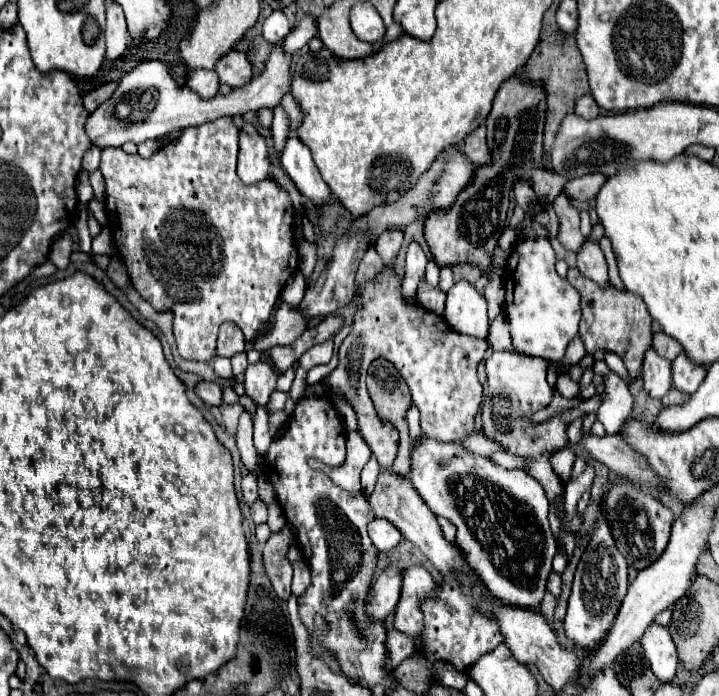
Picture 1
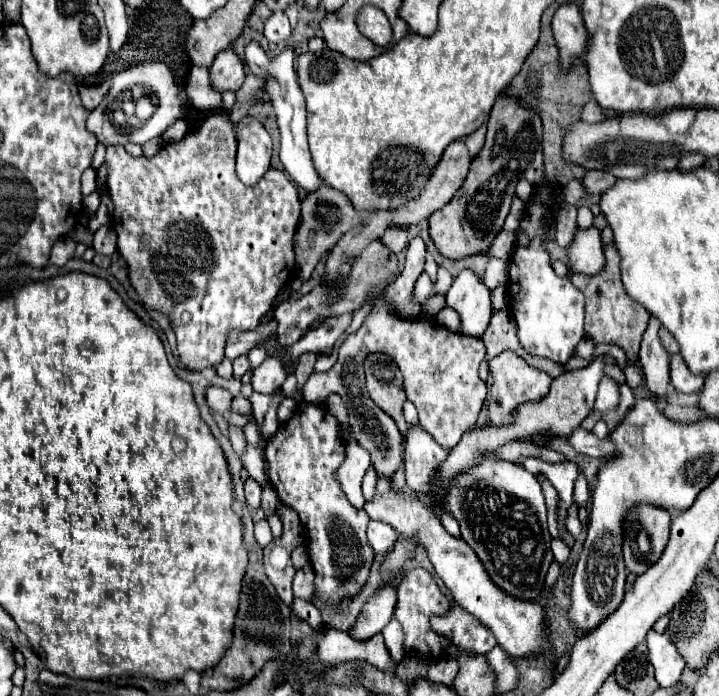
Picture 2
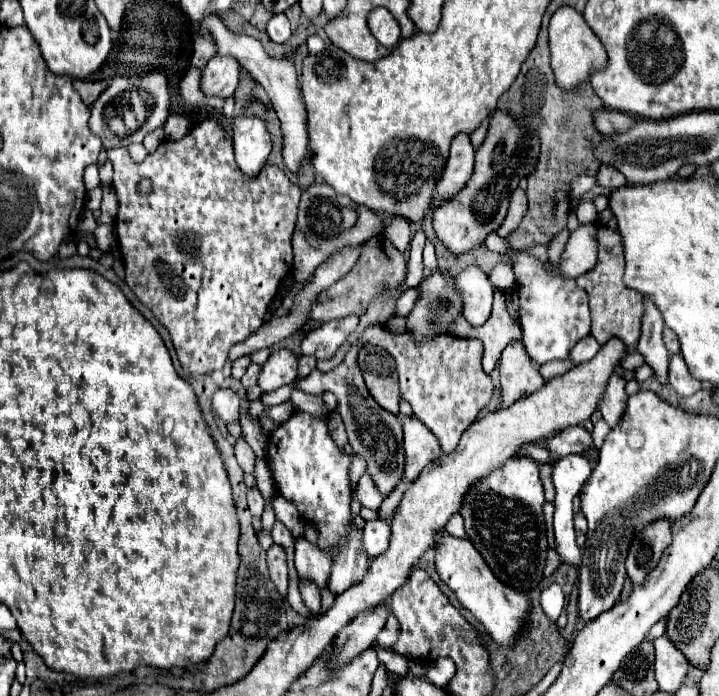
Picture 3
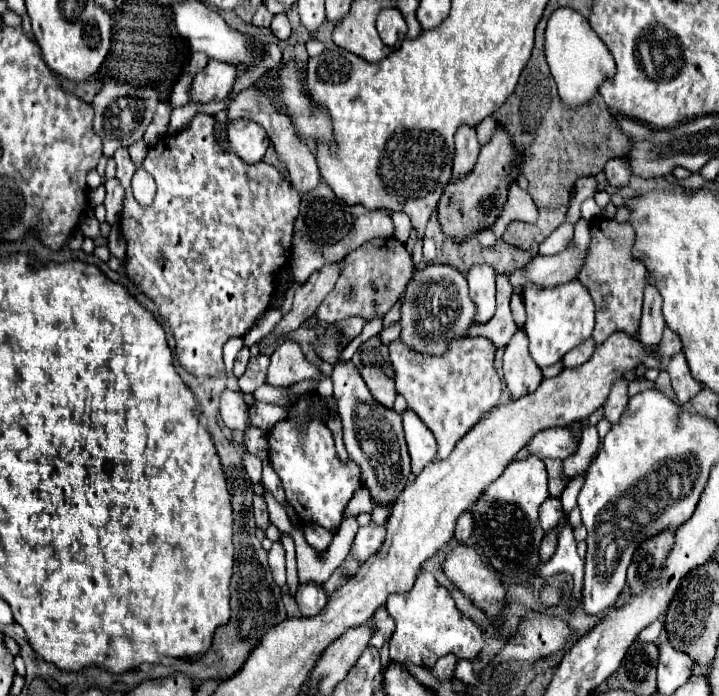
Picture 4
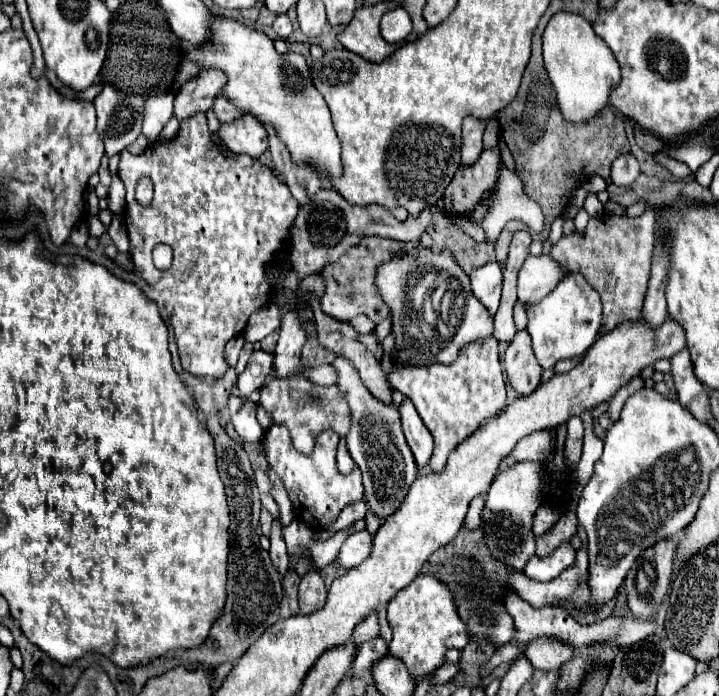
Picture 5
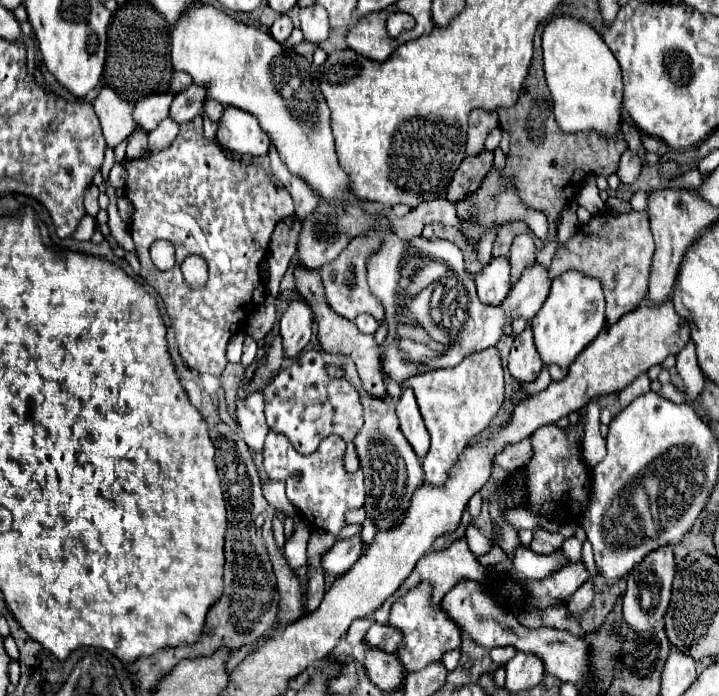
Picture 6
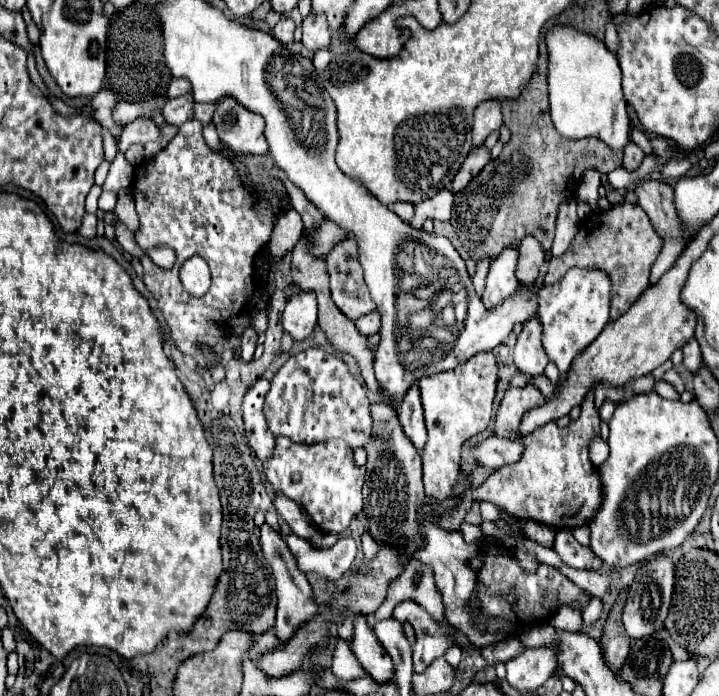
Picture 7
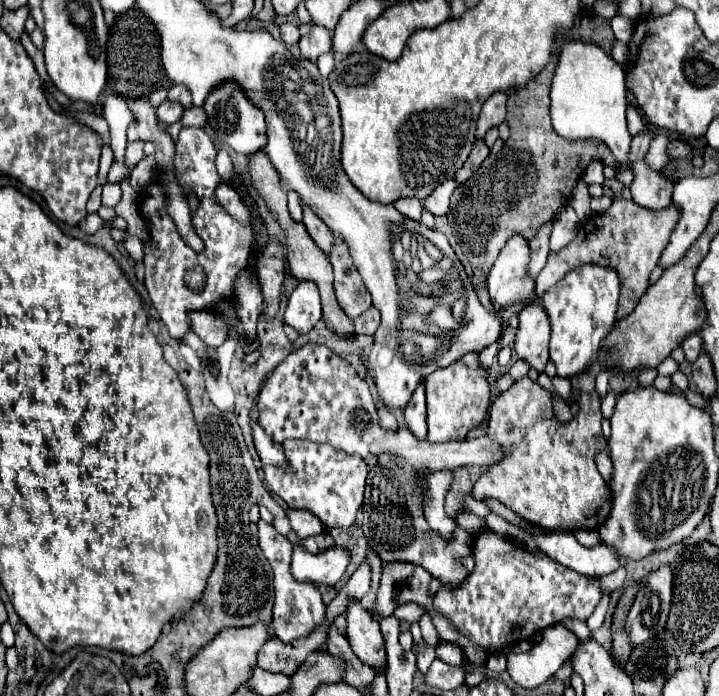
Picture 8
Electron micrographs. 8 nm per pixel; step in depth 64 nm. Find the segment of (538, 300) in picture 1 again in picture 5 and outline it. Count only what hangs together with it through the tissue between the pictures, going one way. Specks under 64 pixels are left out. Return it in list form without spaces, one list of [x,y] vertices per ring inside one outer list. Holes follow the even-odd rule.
[[[576,272],[566,274],[560,280],[560,284],[542,302],[538,302],[534,308],[528,308],[528,332],[532,336],[534,354],[536,354],[538,364],[542,368],[552,368],[560,360],[572,360],[572,358],[582,356],[592,346],[592,342],[596,340],[596,336],[600,332],[600,326],[602,326],[602,302],[600,302],[600,294],[596,292],[596,288],[592,288]]]

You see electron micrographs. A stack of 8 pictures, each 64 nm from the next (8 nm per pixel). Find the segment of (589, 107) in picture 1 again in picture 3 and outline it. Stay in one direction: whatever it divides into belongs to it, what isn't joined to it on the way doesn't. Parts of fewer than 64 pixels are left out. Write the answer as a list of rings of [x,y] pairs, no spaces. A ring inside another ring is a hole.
[[[604,110],[604,112],[598,112],[598,116],[594,118],[594,124],[604,134],[626,132],[628,128],[632,128],[634,118],[628,116],[628,114],[622,114],[622,112],[614,112],[614,110],[608,112],[608,110]]]

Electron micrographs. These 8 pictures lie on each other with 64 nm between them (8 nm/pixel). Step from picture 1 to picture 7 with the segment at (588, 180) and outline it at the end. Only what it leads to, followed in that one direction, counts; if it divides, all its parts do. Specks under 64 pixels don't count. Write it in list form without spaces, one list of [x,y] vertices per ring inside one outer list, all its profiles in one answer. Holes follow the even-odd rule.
[[[630,142],[630,144],[624,148],[624,162],[622,162],[622,166],[624,166],[626,170],[636,170],[642,160],[644,160],[644,150],[642,150],[638,144]]]

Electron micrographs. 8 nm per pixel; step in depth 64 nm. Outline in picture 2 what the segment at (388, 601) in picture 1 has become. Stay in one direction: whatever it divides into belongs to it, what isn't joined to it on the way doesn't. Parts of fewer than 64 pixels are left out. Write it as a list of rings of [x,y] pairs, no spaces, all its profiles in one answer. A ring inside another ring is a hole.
[[[388,584],[372,594],[372,598],[362,606],[360,614],[356,616],[354,624],[348,630],[348,636],[354,642],[366,642],[390,622],[392,612],[396,604],[396,588],[394,584]]]

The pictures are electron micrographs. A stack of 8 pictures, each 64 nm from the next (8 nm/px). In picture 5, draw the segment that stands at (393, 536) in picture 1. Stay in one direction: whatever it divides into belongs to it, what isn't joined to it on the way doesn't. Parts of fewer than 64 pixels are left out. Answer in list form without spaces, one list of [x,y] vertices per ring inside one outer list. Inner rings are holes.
[[[366,530],[356,532],[344,542],[342,550],[338,552],[332,564],[342,566],[342,568],[354,568],[370,554],[370,546],[372,546],[372,536]]]

